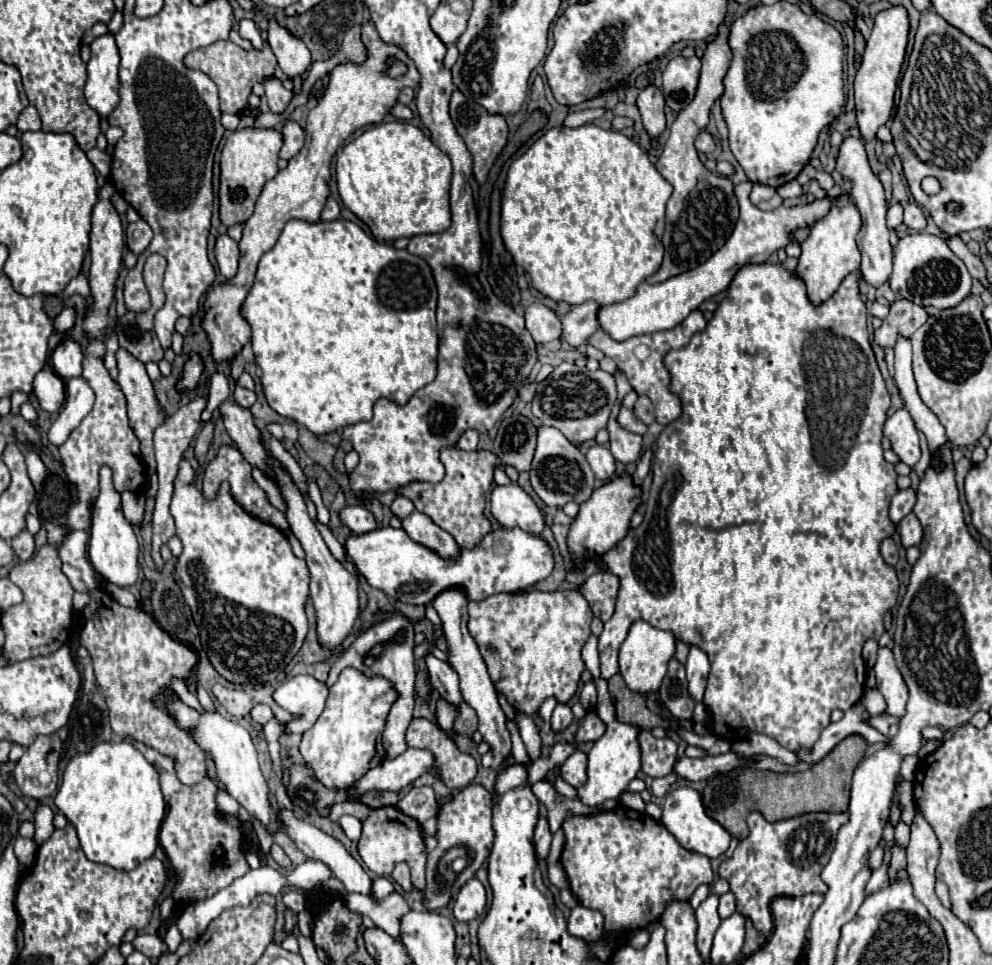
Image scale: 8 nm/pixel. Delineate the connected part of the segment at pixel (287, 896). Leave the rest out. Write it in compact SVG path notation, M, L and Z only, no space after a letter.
M286 891L286 893L282 895L282 901L284 901L284 905L286 905L294 915L298 915L300 911L306 909L306 899L304 899L304 893L300 893L300 891Z

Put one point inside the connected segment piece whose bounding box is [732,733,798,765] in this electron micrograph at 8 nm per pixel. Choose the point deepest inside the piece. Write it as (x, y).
(757, 744)

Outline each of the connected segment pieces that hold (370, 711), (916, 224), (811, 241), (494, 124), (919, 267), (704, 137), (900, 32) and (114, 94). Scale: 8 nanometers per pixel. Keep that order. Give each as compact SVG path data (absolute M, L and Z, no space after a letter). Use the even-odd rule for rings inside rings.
M350 667L340 673L338 681L330 687L322 715L318 717L314 727L310 727L302 735L302 743L300 743L300 753L306 761L306 765L314 771L314 777L322 785L326 785L328 789L348 789L350 785L354 785L354 781L358 781L358 777L362 777L368 769L372 769L378 763L376 745L382 745L382 731L386 725L386 717L390 713L390 705L396 699L398 699L398 693L396 693L394 685L382 675L368 677L362 671L350 669Z
M914 203L904 205L904 225L914 231L922 231L926 227L926 217Z
M842 193L826 217L818 219L810 227L808 239L802 243L802 255L800 263L796 267L796 273L806 281L808 297L814 303L826 301L842 283L842 279L860 267L860 251L856 247L856 235L862 229L862 217L858 213L858 207L854 205L854 199L850 193Z
M458 89L452 93L452 99L450 99L450 117L452 117L460 137L466 141L468 151L474 157L474 179L478 183L484 183L492 163L496 161L496 157L500 155L500 151L504 149L506 139L508 139L508 125L506 125L504 117L502 115L490 115L486 109L482 109L474 101L468 101ZM484 165L486 165L486 171L484 171Z
M914 233L898 241L898 247L894 251L894 271L890 275L890 289L916 305L950 309L954 305L960 305L962 299L970 295L972 277L966 265L952 253L946 241L928 233Z
M706 129L698 133L694 145L696 145L696 149L702 151L702 153L710 153L710 151L714 151L714 139L712 139L712 135L710 135Z
M894 5L890 9L884 9L876 13L874 17L874 27L872 35L866 41L866 51L862 55L862 65L856 73L854 79L854 91L856 91L856 115L858 115L858 127L864 139L874 139L876 129L884 125L890 117L892 105L894 105L894 91L896 91L902 63L904 63L904 53L906 53L906 43L908 43L908 13L906 7Z
M106 33L92 41L92 57L88 61L88 79L86 79L86 103L104 119L118 107L118 47L114 35Z

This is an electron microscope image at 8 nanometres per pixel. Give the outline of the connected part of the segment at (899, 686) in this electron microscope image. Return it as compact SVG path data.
M880 647L876 665L872 669L874 669L874 675L876 675L876 687L888 703L888 715L902 717L906 713L908 689L906 689L902 675L898 673L892 649Z

